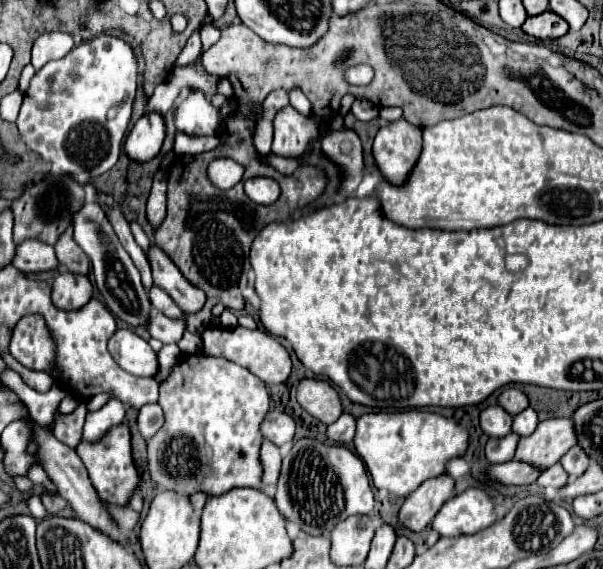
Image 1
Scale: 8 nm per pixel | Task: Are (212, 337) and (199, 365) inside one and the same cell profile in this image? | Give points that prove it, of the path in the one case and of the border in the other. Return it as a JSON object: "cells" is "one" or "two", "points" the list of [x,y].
{"cells":"two","points":[[203,354],[226,358],[228,361],[243,366],[243,368],[252,372],[257,378],[260,378],[269,388]]}

